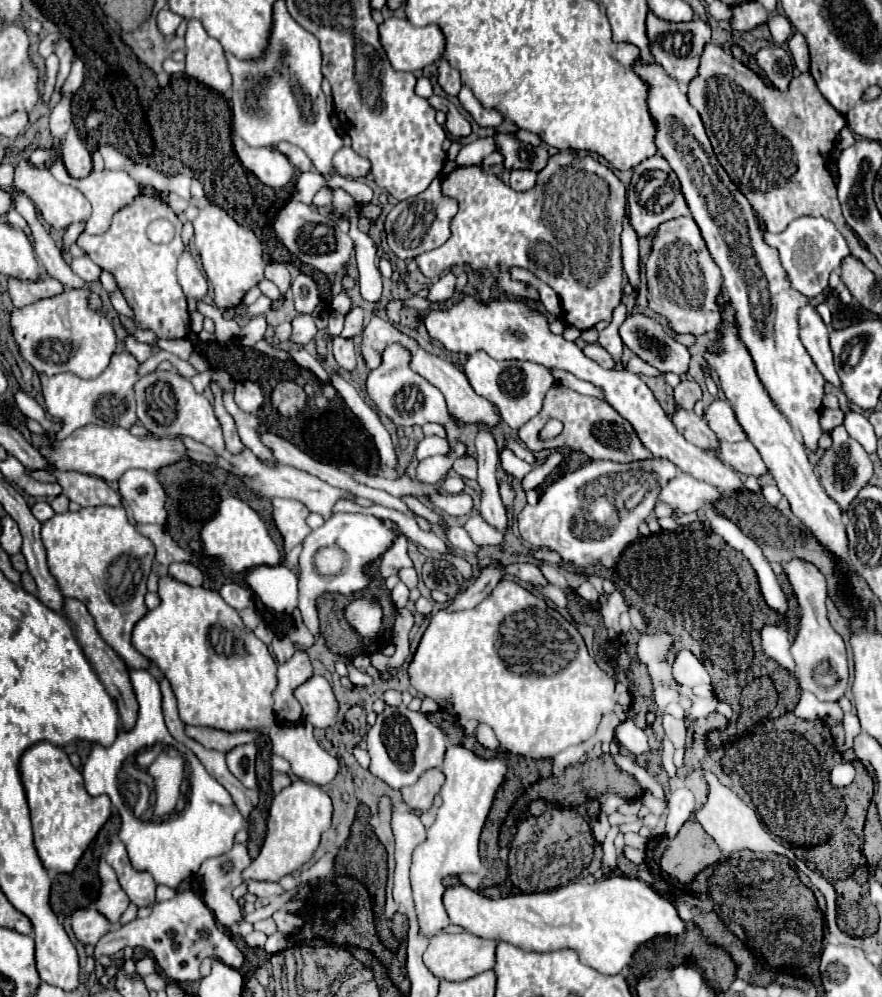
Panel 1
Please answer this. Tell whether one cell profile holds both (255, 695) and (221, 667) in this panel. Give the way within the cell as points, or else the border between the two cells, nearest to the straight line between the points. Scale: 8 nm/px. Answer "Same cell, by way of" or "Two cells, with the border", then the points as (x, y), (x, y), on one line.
Same cell, by way of (241, 671)

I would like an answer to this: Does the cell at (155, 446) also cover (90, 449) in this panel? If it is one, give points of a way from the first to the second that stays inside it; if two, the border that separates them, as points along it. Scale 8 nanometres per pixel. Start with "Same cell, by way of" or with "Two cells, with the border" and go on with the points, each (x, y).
Same cell, by way of (92, 447)

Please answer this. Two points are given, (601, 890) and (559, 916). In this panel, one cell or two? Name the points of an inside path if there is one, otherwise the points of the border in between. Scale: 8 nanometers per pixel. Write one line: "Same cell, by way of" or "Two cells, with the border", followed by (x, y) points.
Same cell, by way of (578, 902)

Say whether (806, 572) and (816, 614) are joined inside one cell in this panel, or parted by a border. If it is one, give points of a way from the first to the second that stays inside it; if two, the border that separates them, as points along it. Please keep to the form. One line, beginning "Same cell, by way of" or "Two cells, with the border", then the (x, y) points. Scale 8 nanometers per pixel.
Same cell, by way of (817, 593)

